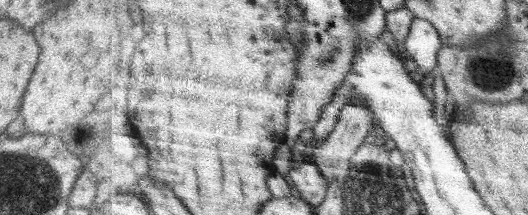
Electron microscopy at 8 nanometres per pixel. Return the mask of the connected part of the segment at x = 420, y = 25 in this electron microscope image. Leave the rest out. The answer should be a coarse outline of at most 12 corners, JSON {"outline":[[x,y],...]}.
{"outline":[[417,17],[404,53],[431,81],[445,44],[439,29]]}

